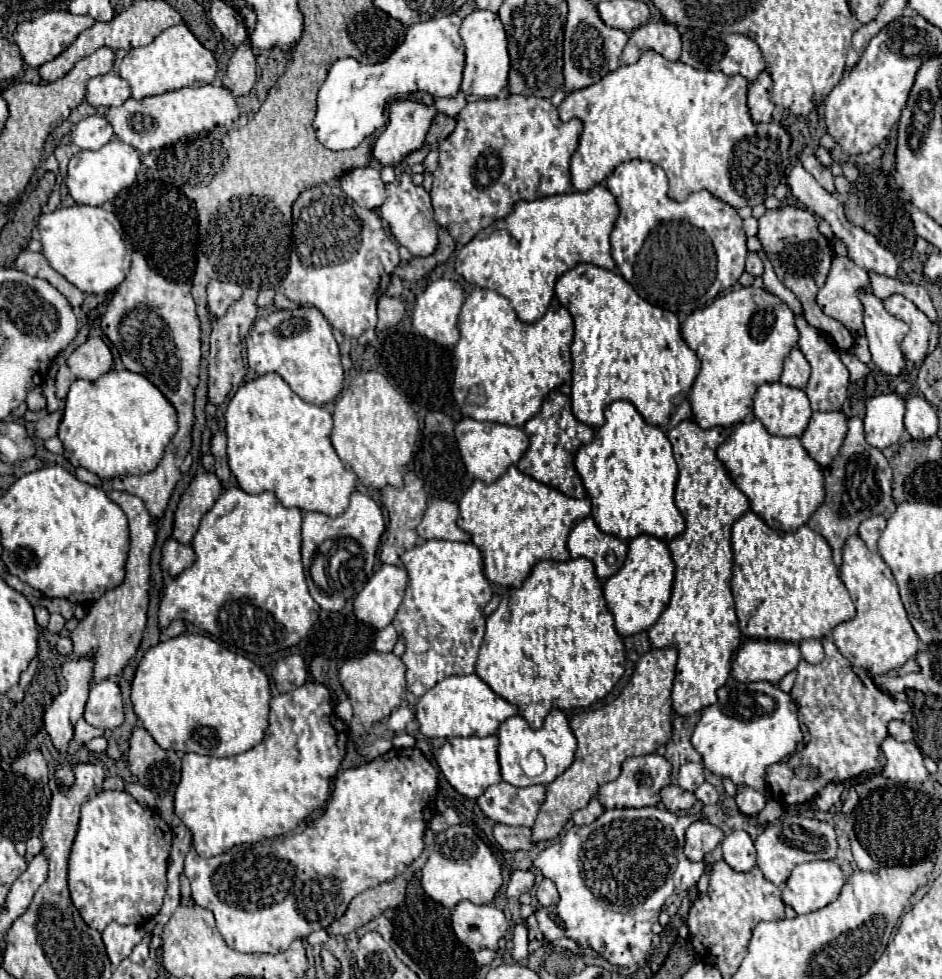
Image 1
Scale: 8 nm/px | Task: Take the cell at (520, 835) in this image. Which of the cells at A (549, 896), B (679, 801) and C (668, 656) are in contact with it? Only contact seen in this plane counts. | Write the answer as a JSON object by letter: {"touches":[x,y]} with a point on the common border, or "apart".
{"A":"apart","B":"apart","C":{"touches":[531,836]}}

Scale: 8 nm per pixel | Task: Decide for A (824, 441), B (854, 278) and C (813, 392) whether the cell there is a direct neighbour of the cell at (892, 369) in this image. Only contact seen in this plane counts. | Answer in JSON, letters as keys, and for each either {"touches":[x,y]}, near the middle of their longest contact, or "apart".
{"A":"apart","B":{"touches":[863,308]},"C":"apart"}

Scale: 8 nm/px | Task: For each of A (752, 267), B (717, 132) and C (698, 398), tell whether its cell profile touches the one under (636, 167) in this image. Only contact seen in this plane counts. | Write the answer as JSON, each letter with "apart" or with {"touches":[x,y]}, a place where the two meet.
{"A":{"touches":[745,261]},"B":{"touches":[668,183]},"C":{"touches":[709,302]}}

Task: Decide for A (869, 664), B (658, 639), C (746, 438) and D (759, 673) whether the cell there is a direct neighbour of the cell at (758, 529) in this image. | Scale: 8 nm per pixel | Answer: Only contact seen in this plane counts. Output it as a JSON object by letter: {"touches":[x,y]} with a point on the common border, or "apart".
{"A":{"touches":[851,601]},"B":{"touches":[732,575]},"C":{"touches":[773,527]},"D":{"touches":[772,639]}}

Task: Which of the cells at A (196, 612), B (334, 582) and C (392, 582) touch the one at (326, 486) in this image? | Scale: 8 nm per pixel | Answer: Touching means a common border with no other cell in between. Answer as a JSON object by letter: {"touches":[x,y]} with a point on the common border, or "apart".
{"A":{"touches":[275,497]},"B":{"touches":[336,515]},"C":"apart"}

